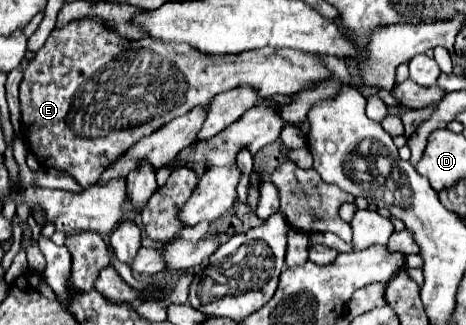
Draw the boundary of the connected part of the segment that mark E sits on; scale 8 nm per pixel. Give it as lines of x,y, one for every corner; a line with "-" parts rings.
91,17
73,21
63,29
53,29
43,49
35,53
19,85
21,119
29,149
43,167
67,171
83,187
91,187
97,183
103,169
141,137
157,131
171,119
185,115
197,105
207,105
223,91
247,85
261,97
271,97
277,93
291,95
327,77
331,77
331,73
317,61
317,55
295,49
263,47
237,55
203,55
185,43
163,43
151,37
139,41
123,39
111,33
97,17

